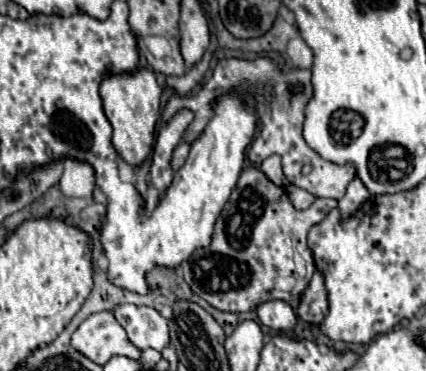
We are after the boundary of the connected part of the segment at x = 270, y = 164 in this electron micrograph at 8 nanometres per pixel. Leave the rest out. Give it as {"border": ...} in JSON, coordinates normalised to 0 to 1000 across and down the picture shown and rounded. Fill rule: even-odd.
{"border":[[[643,415],[643,420],[629,420],[610,447],[606,447],[620,469],[624,469],[624,480],[634,485],[634,491],[643,491],[648,501],[671,501],[676,491],[671,491],[671,480],[667,480],[667,469],[662,469],[662,447],[657,447],[657,426]]]}

